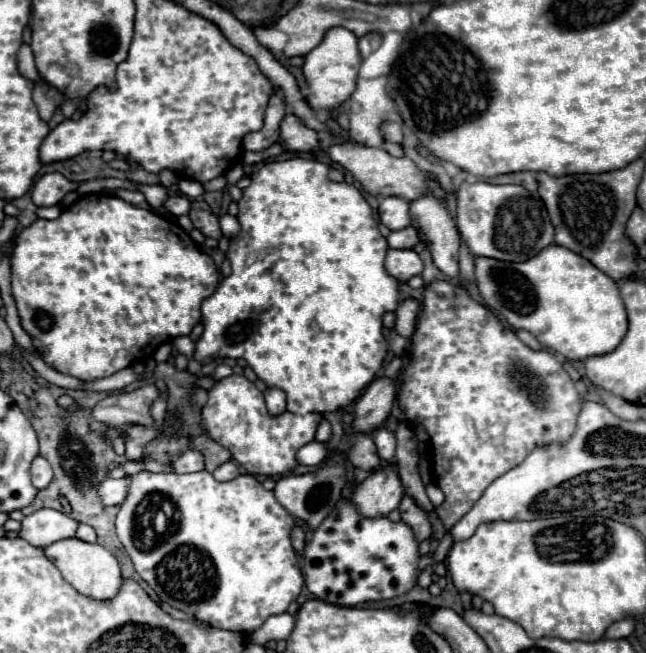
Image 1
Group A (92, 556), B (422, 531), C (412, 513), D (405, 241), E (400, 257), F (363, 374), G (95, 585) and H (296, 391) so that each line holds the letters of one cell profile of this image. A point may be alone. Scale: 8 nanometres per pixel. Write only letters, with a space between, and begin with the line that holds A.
A G
B C
D
E
F H

